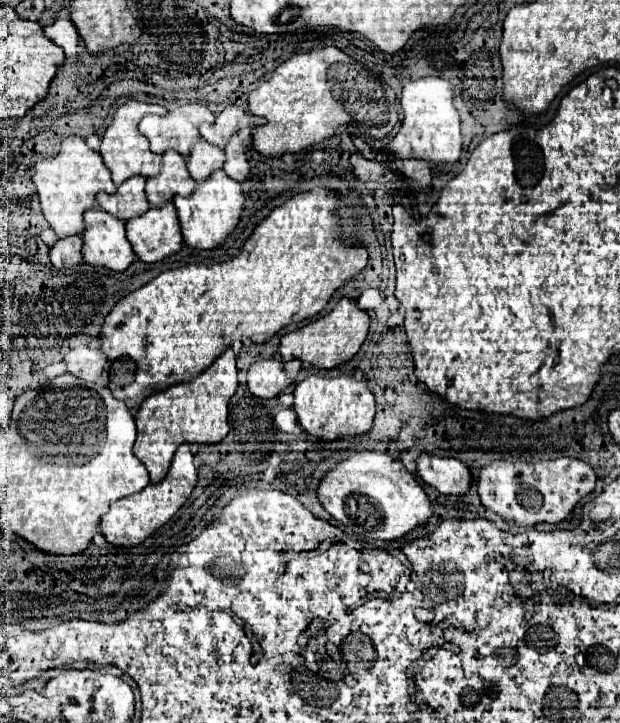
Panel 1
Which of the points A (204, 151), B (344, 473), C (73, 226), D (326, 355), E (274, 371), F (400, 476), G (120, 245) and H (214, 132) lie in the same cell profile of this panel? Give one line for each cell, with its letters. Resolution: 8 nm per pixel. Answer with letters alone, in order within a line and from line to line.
A
B F
C
D
E
G
H

